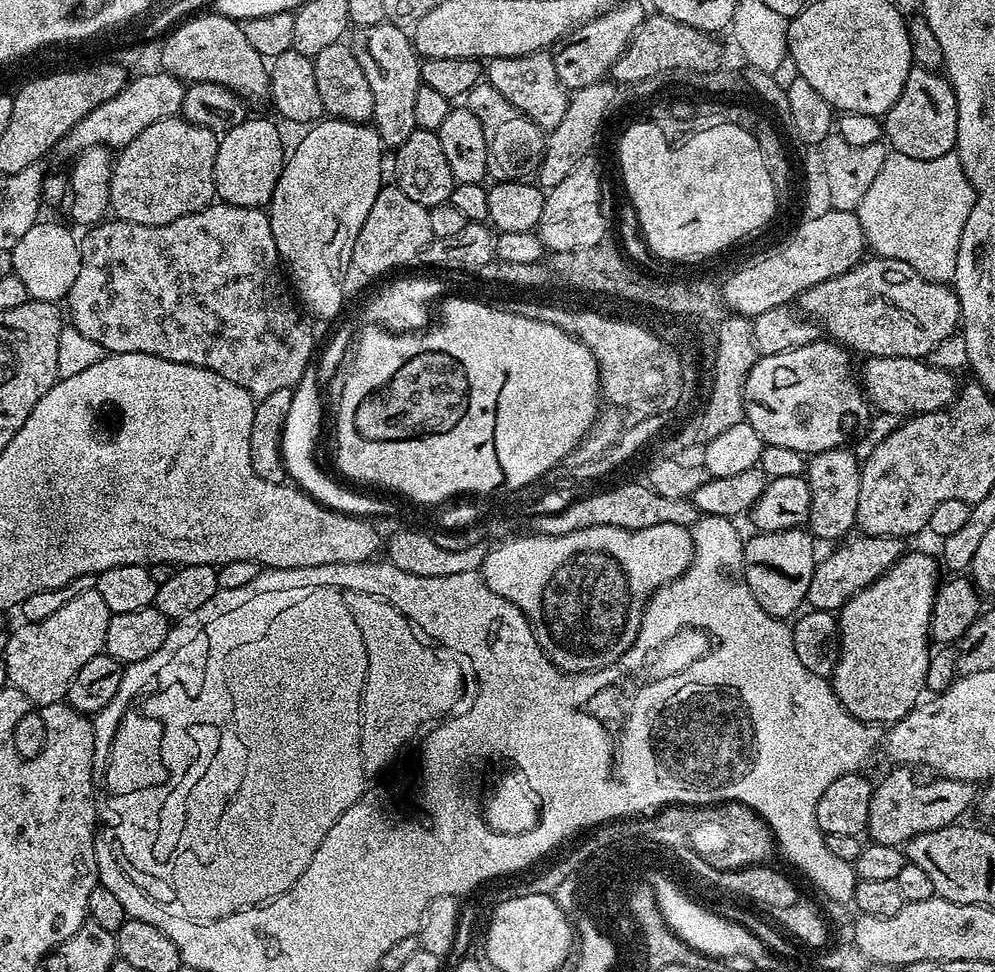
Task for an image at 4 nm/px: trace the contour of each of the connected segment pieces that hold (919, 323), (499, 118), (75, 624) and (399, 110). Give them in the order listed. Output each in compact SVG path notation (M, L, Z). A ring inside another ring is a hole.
M887 258L865 259L846 274L838 274L826 282L818 282L818 286L810 286L810 290L806 290L798 297L799 304L801 308L799 311L819 321L823 331L831 339L853 353L864 352L865 357L927 357L929 355L927 352L934 351L943 340L950 339L955 332L957 335L962 324L960 302L955 291L947 283L928 280L906 262Z
M481 82L469 90L466 106L482 122L488 143L488 176L493 181L520 180L528 182L540 171L546 143L545 129L538 127L530 117L524 116L513 104L506 102L498 90Z
M93 586L70 598L70 602L66 602L62 610L54 610L50 618L42 618L33 624L24 622L21 628L11 629L6 650L2 653L8 684L22 690L33 705L61 703L67 697L74 674L78 674L90 658L104 652L106 626L112 614L102 594L98 594Z
M390 23L361 28L355 33L356 41L351 41L350 47L358 58L358 66L366 74L366 82L370 82L370 94L374 94L374 110L372 120L376 133L381 141L395 150L400 144L417 131L414 118L414 102L418 102L418 90L421 88L420 65L416 45L411 35L405 29Z

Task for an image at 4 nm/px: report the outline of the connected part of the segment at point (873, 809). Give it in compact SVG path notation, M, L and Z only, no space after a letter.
M896 766L881 784L877 783L870 800L867 835L877 844L907 845L918 834L933 832L957 823L960 815L978 800L978 788L971 780L937 779L937 784L916 780L911 767Z

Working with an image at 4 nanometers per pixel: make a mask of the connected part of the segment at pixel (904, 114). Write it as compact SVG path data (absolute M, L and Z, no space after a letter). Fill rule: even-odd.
M921 66L912 67L898 102L882 117L882 132L891 151L906 158L933 160L949 155L956 146L958 102L947 75Z

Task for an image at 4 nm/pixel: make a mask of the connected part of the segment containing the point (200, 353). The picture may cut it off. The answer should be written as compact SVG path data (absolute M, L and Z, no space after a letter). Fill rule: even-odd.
M213 202L200 212L183 216L174 222L166 222L162 226L142 226L134 222L108 218L89 227L85 231L88 233L80 240L78 278L74 278L74 286L68 291L66 297L66 312L70 317L71 327L86 334L86 338L90 338L90 342L98 342L98 346L102 346L105 353L108 354L141 352L170 362L209 368L211 372L217 372L222 378L242 386L257 401L266 398L266 394L274 394L274 390L292 388L302 378L303 372L313 363L314 353L317 351L316 336L312 333L311 326L308 325L309 317L298 307L297 301L282 275L282 261L276 249L274 234L268 218L269 213L264 208L243 208L233 204Z

